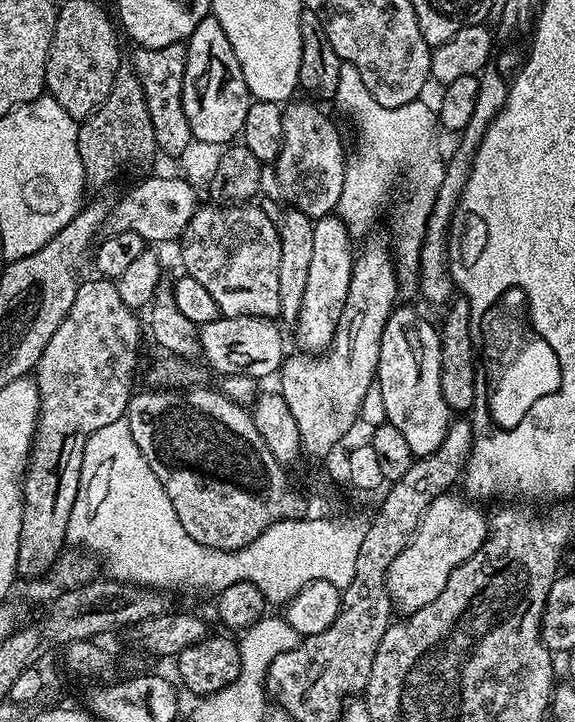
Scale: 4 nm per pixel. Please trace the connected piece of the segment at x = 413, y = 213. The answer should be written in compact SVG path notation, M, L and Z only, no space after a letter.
M341 63L338 74L338 90L334 97L348 111L350 119L356 123L356 132L360 137L356 140L356 161L347 165L345 185L342 196L338 200L335 211L341 220L348 225L353 237L367 237L372 223L380 216L380 207L388 200L400 171L407 164L416 164L412 172L416 177L409 186L408 200L400 206L396 216L396 244L394 240L394 259L396 270L401 281L415 285L420 270L420 251L426 234L426 226L432 217L432 207L436 201L438 181L442 175L441 165L420 164L424 155L432 148L432 139L438 133L438 116L423 99L410 102L406 106L387 108L378 106L366 90L366 82L362 82L362 74L352 64Z

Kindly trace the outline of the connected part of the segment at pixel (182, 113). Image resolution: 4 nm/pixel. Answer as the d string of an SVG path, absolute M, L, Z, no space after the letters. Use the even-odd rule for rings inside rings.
M178 43L161 48L137 47L135 51L136 77L142 82L142 90L146 94L150 122L154 122L156 147L170 157L180 156L193 141L190 122L186 122L186 110L182 106L182 82L186 74L188 49L183 43Z

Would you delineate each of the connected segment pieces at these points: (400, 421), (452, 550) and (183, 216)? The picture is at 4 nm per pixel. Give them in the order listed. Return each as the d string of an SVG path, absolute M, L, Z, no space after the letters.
M397 306L388 315L380 339L380 353L375 383L386 406L385 418L406 438L413 457L419 458L438 450L450 423L450 410L442 398L440 378L440 334L420 312Z
M445 494L430 502L406 550L402 550L402 554L398 554L394 562L390 562L386 574L386 586L388 598L397 613L417 612L422 610L422 606L434 602L434 598L442 594L442 586L446 586L446 578L450 578L452 571L462 566L462 562L466 562L466 558L470 558L470 554L479 550L488 538L489 517L483 516L476 509L479 507L469 502L463 495L460 495L461 497L452 495Z
M153 174L146 176L141 184L134 185L117 204L111 205L108 217L102 225L103 231L109 236L123 232L136 232L146 242L179 241L198 207L197 189L184 179L158 178Z

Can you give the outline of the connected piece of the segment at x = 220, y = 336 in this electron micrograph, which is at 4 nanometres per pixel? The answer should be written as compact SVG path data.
M225 316L205 320L199 325L200 351L205 360L221 377L246 375L253 378L279 373L286 359L284 336L275 319L266 316Z

